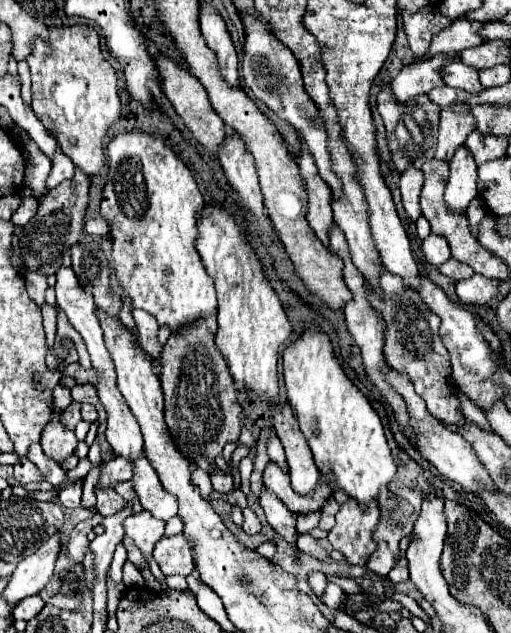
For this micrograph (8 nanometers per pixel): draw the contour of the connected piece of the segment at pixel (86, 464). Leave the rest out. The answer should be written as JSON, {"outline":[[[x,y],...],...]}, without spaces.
{"outline":[[[82,458],[74,470],[66,472],[66,482],[74,482],[78,478],[84,478],[90,470],[92,470],[92,462],[88,458]]]}

